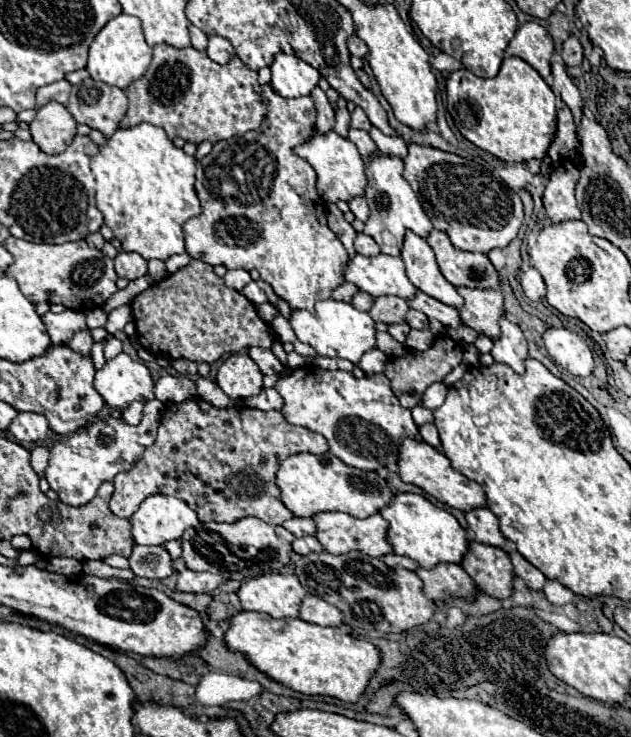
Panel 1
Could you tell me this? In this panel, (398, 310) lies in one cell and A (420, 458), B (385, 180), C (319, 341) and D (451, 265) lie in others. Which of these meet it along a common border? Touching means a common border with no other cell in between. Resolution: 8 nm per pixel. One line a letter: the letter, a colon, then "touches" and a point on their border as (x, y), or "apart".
A: apart
B: apart
C: touches (371, 317)
D: apart

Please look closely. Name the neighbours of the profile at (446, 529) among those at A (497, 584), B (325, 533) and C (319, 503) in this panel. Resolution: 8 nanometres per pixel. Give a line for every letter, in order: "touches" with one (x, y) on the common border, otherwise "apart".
A: touches (466, 553)
B: touches (387, 531)
C: touches (388, 503)

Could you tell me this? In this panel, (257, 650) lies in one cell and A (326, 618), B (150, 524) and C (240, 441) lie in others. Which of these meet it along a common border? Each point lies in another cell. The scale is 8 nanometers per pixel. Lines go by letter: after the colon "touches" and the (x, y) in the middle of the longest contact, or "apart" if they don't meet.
A: touches (319, 624)
B: apart
C: apart

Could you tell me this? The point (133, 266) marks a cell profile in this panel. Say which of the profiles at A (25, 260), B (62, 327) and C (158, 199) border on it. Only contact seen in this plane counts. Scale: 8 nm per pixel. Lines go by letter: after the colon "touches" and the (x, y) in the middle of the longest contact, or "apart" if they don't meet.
A: touches (114, 269)
B: apart
C: touches (137, 253)

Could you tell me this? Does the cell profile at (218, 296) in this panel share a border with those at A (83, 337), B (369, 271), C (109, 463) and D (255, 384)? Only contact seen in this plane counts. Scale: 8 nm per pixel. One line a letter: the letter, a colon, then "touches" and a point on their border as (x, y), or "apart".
A: apart
B: apart
C: apart
D: touches (232, 353)

